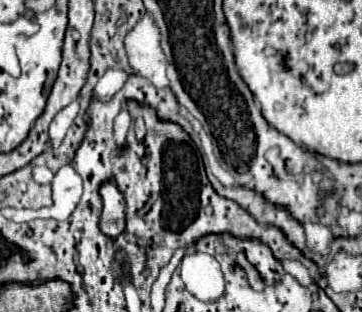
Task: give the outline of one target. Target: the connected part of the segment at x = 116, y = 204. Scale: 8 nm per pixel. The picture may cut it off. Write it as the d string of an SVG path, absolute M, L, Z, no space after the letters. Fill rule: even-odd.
M104 183L104 187L100 187L100 195L104 201L100 231L104 235L120 235L126 229L126 201L112 183Z

